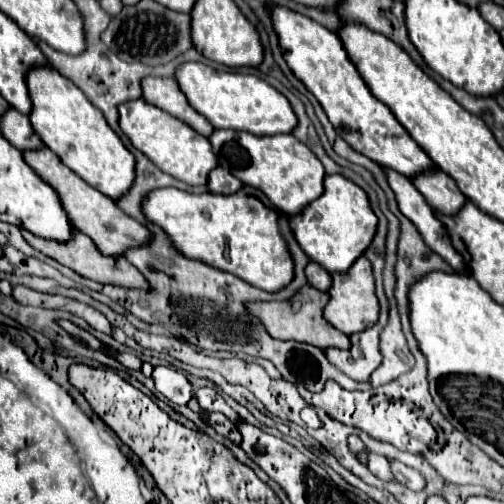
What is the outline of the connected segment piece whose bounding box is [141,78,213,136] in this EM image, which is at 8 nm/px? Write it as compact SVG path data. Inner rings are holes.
M143 78L141 90L147 104L163 108L171 116L187 122L187 126L197 130L201 136L209 136L213 132L213 126L203 120L201 114L193 112L193 108L187 104L183 92L177 88L173 78Z

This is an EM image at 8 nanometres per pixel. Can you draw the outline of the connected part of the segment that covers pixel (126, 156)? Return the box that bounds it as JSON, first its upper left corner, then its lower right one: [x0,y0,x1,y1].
[27,66,135,198]

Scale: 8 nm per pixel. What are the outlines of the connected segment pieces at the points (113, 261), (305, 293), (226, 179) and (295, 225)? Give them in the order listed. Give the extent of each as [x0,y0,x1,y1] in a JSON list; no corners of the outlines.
[[21,228,147,288],[247,286,349,350],[207,168,243,194],[289,174,377,272]]

